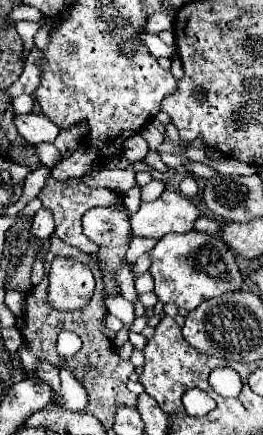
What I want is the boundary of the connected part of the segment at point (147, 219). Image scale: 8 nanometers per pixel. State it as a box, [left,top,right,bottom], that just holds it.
[129,189,199,239]

